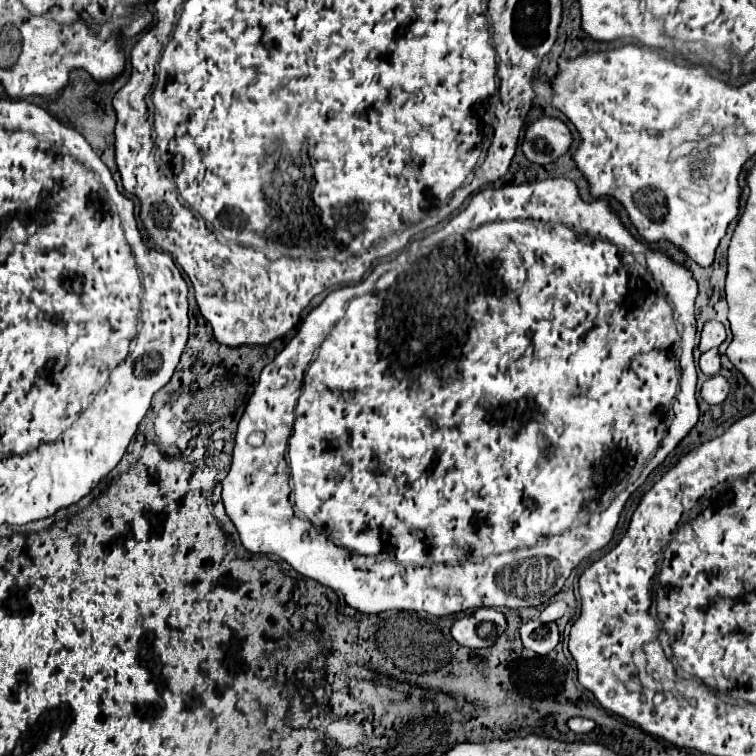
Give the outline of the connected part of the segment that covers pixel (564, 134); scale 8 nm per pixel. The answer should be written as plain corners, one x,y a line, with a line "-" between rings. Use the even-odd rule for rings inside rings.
540,116
530,122
524,134
522,152
530,162
548,164
560,158
572,144
572,134
560,118

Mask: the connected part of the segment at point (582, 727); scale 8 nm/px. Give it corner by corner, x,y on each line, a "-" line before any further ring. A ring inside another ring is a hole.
570,718
568,728
576,734
588,734
594,730
594,722
590,718

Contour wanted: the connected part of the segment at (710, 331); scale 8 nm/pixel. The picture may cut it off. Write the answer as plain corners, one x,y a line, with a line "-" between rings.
706,322
704,324
704,330
700,334
700,350
706,352
710,348
718,348
726,338
726,332
724,332
724,326
720,322

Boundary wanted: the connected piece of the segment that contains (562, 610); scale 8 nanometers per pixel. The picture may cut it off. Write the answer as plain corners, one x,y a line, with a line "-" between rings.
556,600
556,602
548,604
548,606
542,610
542,614
540,614
540,620
542,620
542,622
552,622
552,620
558,620
558,618
562,618
562,616
566,614
566,610
568,610
566,602
562,602
562,600

